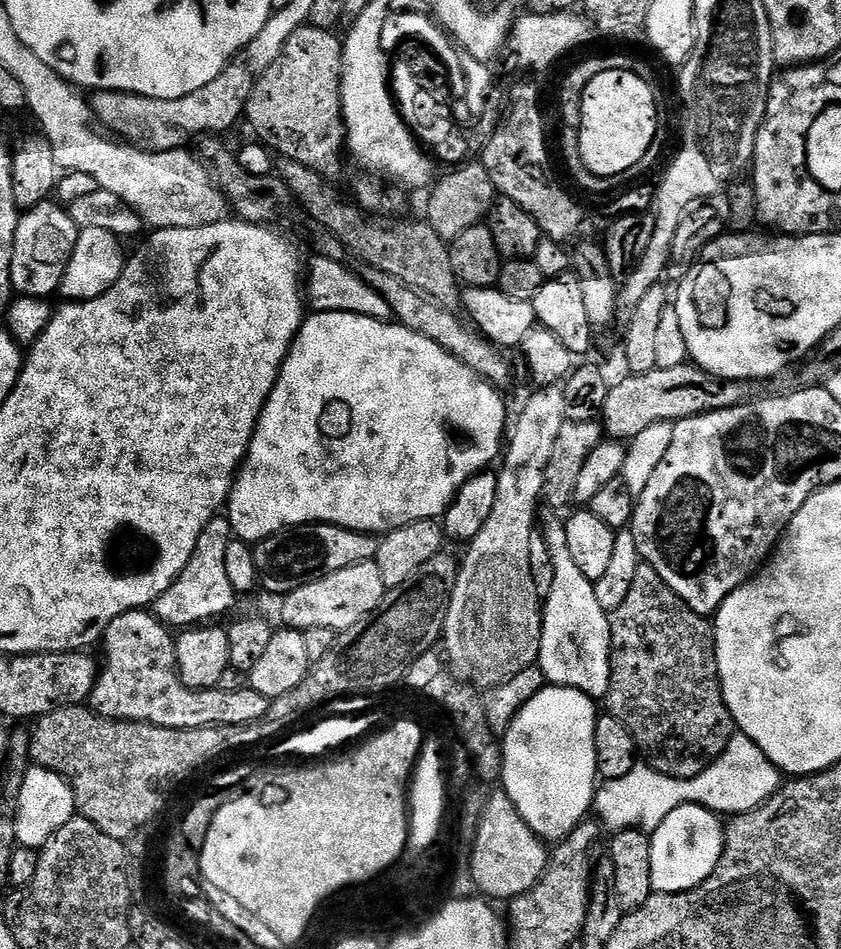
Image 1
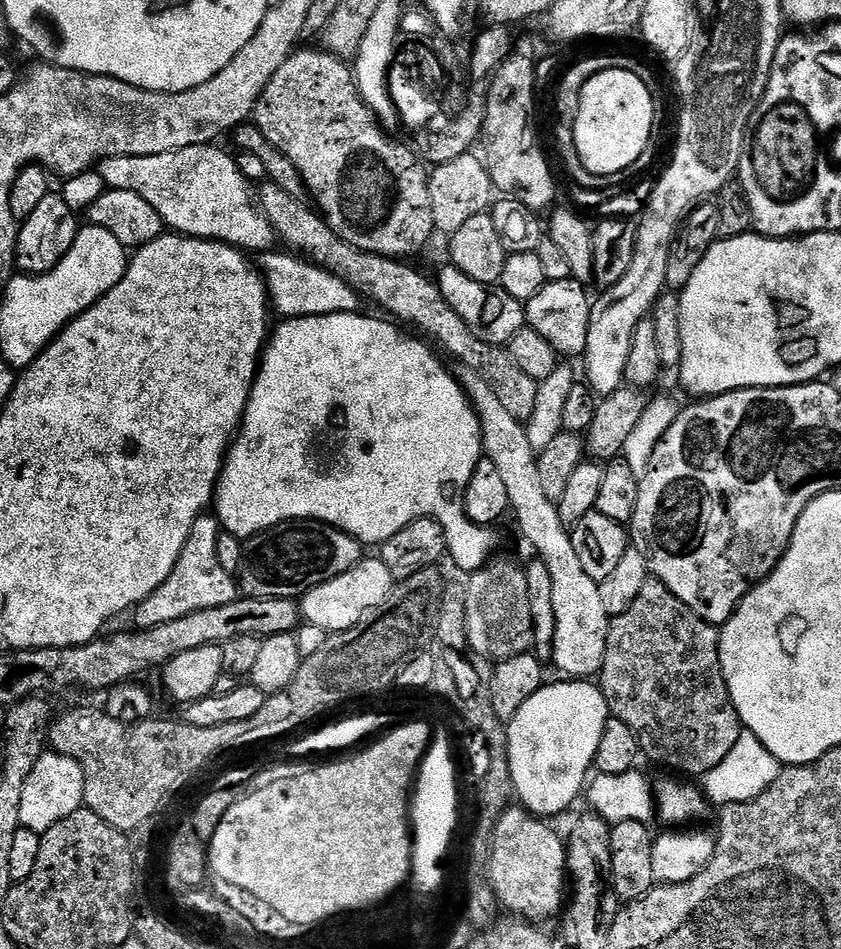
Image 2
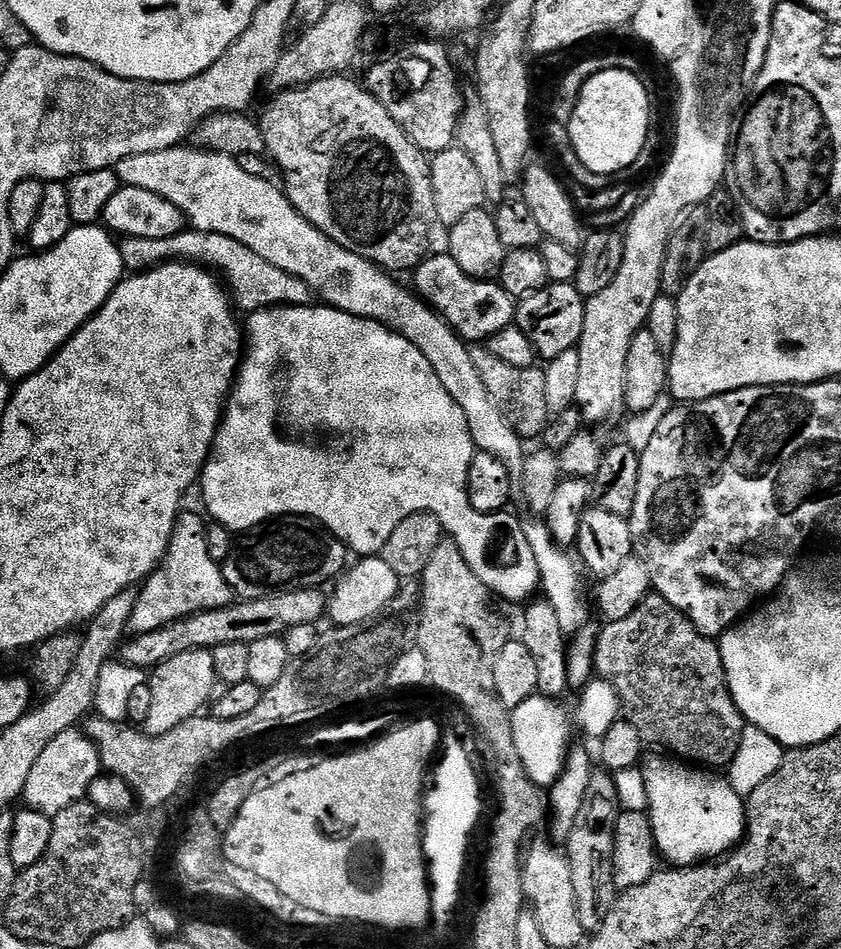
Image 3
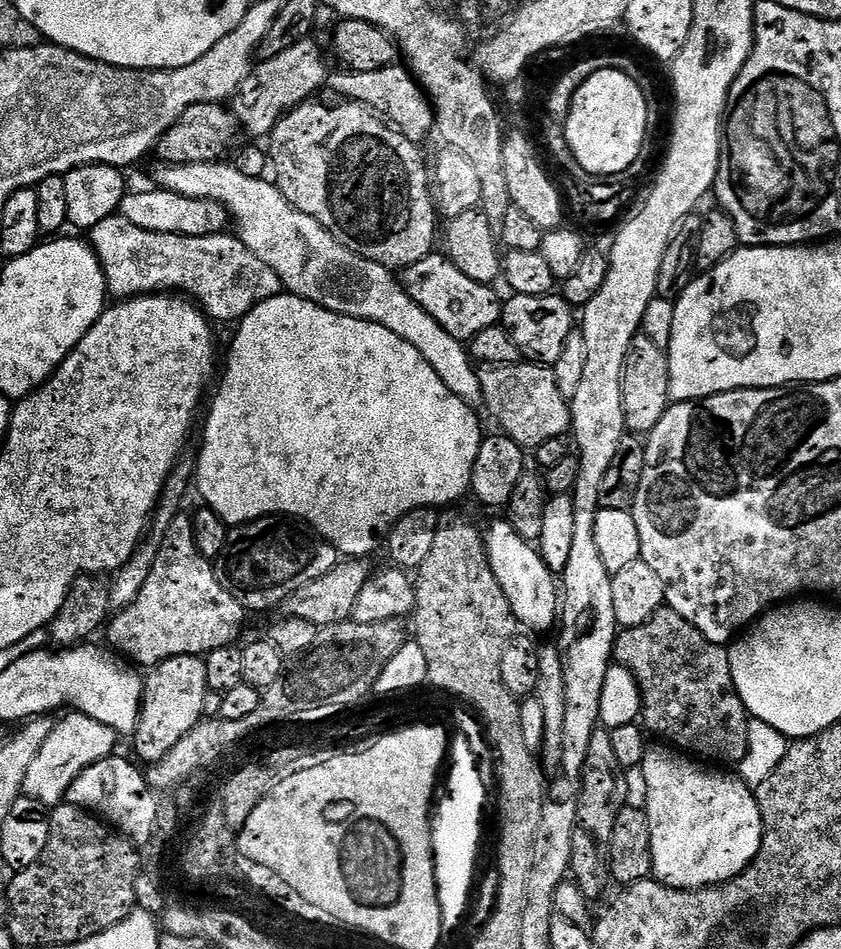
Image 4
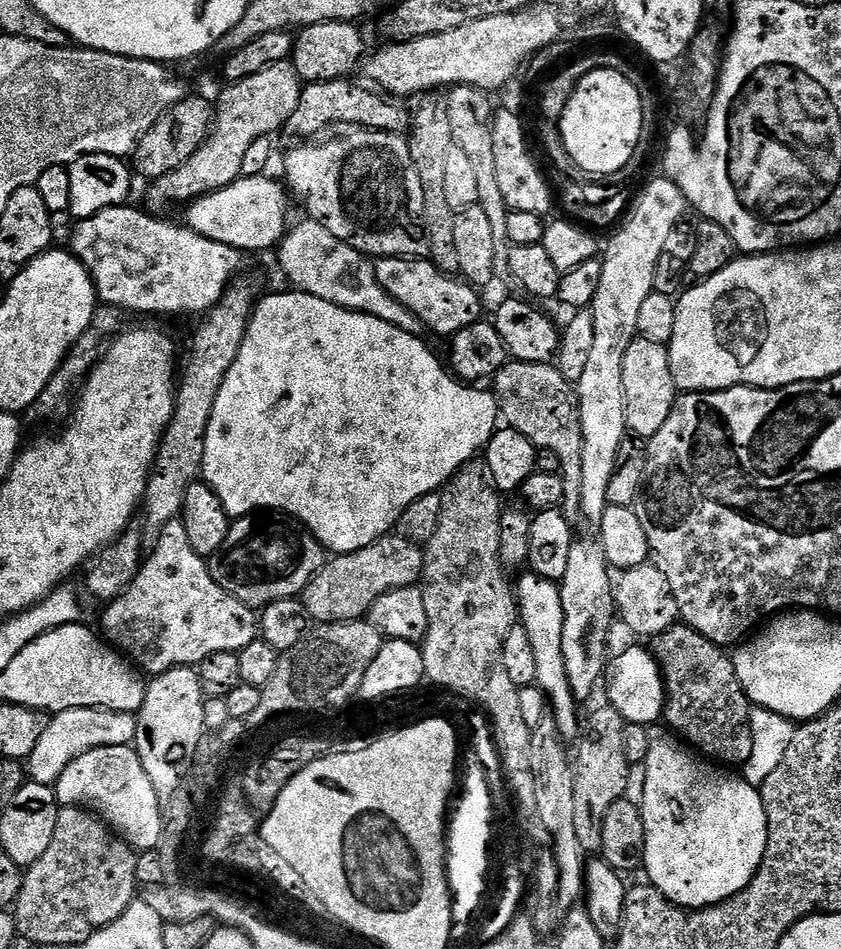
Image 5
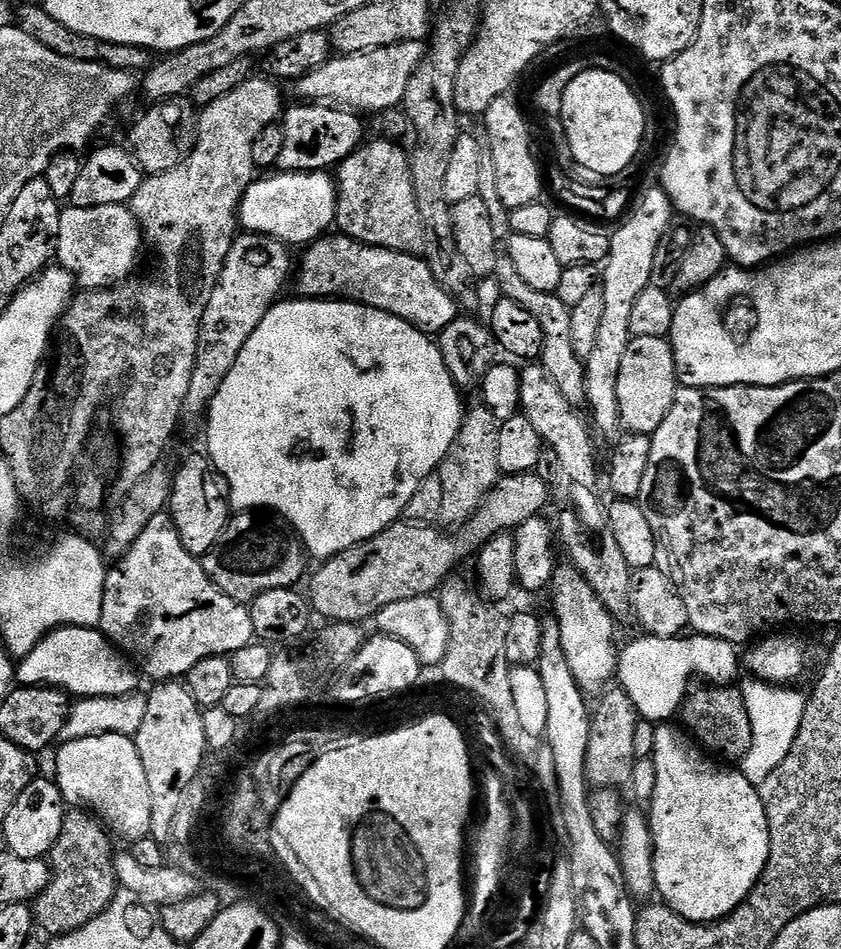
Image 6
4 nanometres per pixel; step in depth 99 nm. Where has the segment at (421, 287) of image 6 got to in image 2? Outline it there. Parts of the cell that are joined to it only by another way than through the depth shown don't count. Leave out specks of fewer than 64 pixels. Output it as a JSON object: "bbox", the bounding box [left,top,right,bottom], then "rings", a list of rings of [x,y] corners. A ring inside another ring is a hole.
{"bbox":[438,262,526,346],"rings":[[[451,262],[445,263],[445,268],[438,275],[438,283],[442,298],[450,302],[450,310],[454,310],[454,314],[458,314],[458,318],[462,318],[473,334],[482,338],[482,342],[507,346],[510,338],[526,327],[524,304],[518,298],[510,298],[499,284],[474,282],[474,278],[462,274],[462,270],[455,268]]]}

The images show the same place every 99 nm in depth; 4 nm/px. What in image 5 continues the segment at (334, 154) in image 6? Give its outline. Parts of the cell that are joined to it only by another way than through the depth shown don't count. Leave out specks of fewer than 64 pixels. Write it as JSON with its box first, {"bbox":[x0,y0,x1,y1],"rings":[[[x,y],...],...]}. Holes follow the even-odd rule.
{"bbox":[286,80,410,138],"rings":[[[352,80],[318,81],[316,84],[305,83],[300,90],[298,110],[290,114],[286,132],[300,138],[316,138],[319,132],[327,130],[331,124],[352,124],[353,129],[370,132],[395,132],[404,134],[410,128],[410,112],[399,108],[395,99],[365,86],[363,83],[351,84]]]}

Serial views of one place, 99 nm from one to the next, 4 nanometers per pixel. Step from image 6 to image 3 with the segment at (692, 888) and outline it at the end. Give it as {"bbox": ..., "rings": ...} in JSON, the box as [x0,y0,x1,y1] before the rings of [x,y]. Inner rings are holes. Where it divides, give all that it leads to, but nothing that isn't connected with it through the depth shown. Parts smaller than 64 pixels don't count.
{"bbox":[642,754,746,868],"rings":[[[648,754],[642,761],[646,811],[654,826],[657,853],[677,868],[727,856],[746,835],[745,797],[735,792],[727,779],[719,780],[719,775],[703,767],[664,756]]]}

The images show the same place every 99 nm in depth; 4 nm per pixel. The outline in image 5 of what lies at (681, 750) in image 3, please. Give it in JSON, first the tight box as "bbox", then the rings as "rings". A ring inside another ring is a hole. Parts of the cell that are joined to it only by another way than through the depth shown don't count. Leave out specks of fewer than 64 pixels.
{"bbox":[650,622,754,766],"rings":[[[683,622],[655,636],[650,651],[664,673],[663,723],[701,757],[724,766],[743,766],[754,751],[754,708],[738,682],[732,656]]]}

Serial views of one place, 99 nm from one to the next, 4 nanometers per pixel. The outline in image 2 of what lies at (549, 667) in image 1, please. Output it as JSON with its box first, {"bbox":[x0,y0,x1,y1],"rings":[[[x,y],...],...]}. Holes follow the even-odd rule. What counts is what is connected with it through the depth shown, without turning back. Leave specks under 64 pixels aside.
{"bbox":[454,364,610,678],"rings":[[[456,364],[454,375],[464,393],[468,396],[468,401],[472,403],[472,409],[476,412],[476,417],[480,423],[480,437],[484,443],[483,455],[498,469],[506,490],[510,494],[508,503],[511,515],[516,515],[516,524],[520,527],[520,532],[536,547],[535,555],[546,562],[547,569],[550,570],[550,579],[554,582],[554,650],[552,651],[551,663],[556,664],[560,672],[565,672],[568,678],[592,678],[599,673],[604,655],[606,654],[606,638],[608,637],[608,625],[610,617],[606,614],[606,609],[602,606],[602,594],[598,581],[590,578],[586,574],[586,569],[582,567],[582,562],[578,554],[574,551],[574,542],[569,525],[562,522],[562,518],[556,509],[557,501],[546,498],[546,493],[542,487],[542,481],[538,479],[538,466],[536,457],[538,453],[530,446],[530,438],[525,421],[513,418],[506,410],[505,404],[494,394],[494,389],[486,383],[474,370],[470,370],[464,364]]]}

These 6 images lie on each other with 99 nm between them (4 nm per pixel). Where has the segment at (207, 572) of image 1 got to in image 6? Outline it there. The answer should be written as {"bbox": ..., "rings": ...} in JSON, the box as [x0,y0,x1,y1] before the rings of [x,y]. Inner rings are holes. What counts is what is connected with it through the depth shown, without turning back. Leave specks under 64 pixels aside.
{"bbox":[98,511,254,682],"rings":[[[167,511],[158,514],[158,518],[150,521],[150,526],[146,526],[146,530],[142,530],[142,538],[138,538],[138,542],[134,542],[134,546],[130,548],[128,553],[121,560],[115,561],[107,569],[107,573],[108,577],[104,583],[104,593],[102,594],[102,618],[98,625],[99,631],[103,632],[125,656],[131,658],[135,667],[147,679],[149,676],[152,682],[179,681],[181,678],[187,677],[188,672],[194,670],[194,665],[202,662],[202,658],[210,658],[211,656],[231,657],[232,653],[242,650],[242,646],[253,643],[254,622],[250,622],[248,608],[245,605],[234,602],[234,598],[222,594],[222,590],[218,590],[218,586],[214,586],[214,582],[210,582],[203,563],[197,557],[191,556],[186,550],[186,546],[182,546],[182,538],[178,538],[178,530],[173,526],[172,517]]]}

